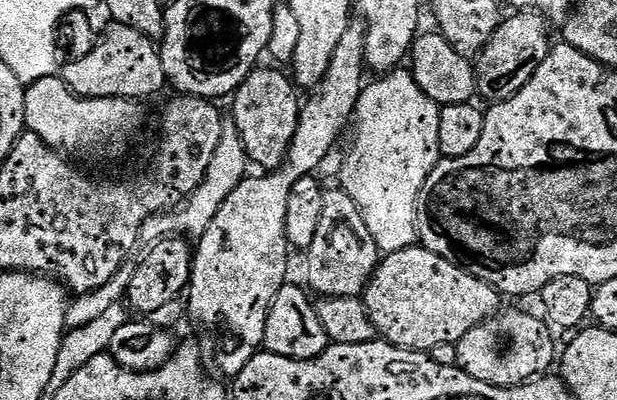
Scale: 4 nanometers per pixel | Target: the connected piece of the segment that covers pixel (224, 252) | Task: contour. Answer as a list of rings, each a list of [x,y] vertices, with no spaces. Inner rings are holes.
[[[360,19],[350,20],[347,31],[343,31],[335,52],[331,55],[331,63],[327,67],[327,75],[323,75],[320,85],[316,86],[313,98],[301,106],[299,123],[295,131],[295,139],[291,139],[289,155],[281,166],[272,171],[262,172],[261,177],[246,176],[245,180],[227,195],[223,207],[211,219],[211,223],[200,234],[193,255],[193,274],[189,280],[187,298],[189,297],[189,313],[197,321],[205,325],[214,325],[221,337],[221,354],[217,357],[217,365],[226,373],[226,378],[236,377],[239,371],[264,346],[265,324],[271,311],[271,303],[275,295],[285,284],[289,273],[289,253],[291,246],[287,239],[287,199],[291,195],[291,187],[299,183],[299,179],[314,176],[317,168],[329,157],[329,152],[337,145],[341,132],[350,128],[357,112],[357,104],[361,91],[367,84],[367,66],[365,64],[365,48],[367,47],[367,31],[365,22]]]

